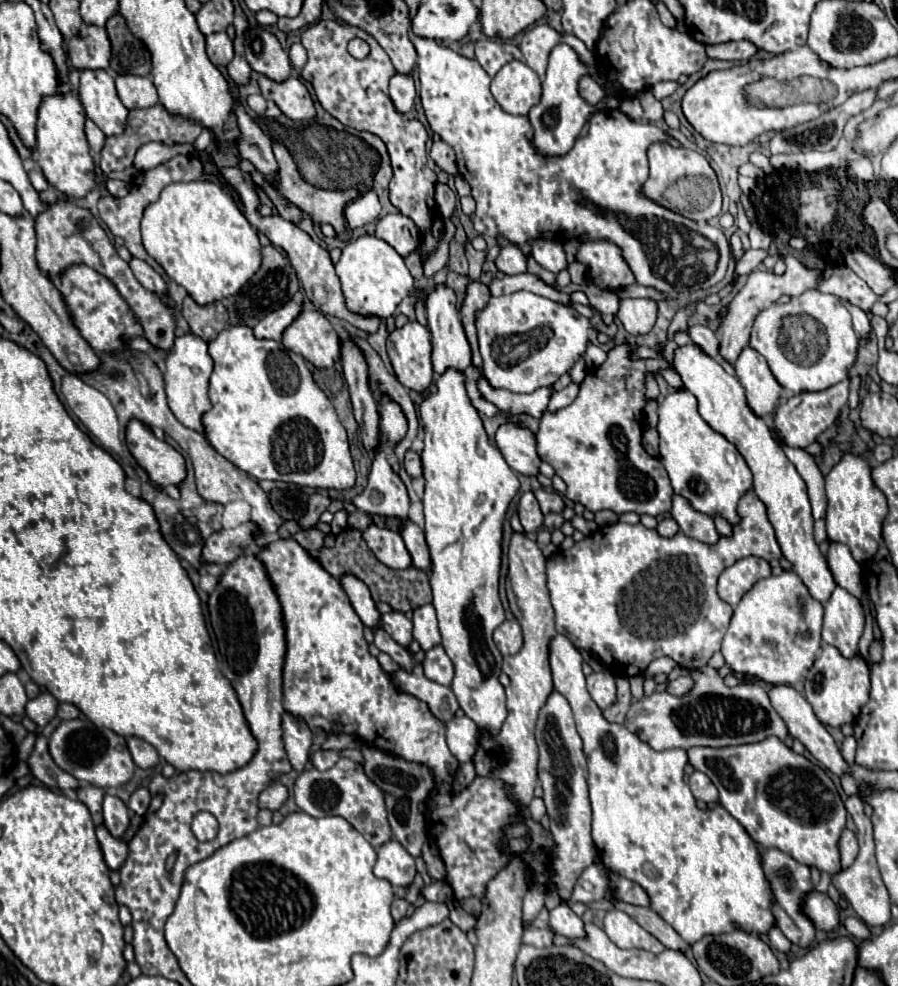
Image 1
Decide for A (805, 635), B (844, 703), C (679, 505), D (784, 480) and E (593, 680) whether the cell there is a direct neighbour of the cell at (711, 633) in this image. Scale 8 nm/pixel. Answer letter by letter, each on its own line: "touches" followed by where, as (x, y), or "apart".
A: touches (727, 628)
B: apart
C: touches (699, 539)
D: touches (769, 520)
E: touches (611, 671)

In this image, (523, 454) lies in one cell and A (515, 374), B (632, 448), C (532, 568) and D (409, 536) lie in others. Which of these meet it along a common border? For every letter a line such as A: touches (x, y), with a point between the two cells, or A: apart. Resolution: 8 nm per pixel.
A: apart
B: touches (536, 449)
C: apart
D: apart

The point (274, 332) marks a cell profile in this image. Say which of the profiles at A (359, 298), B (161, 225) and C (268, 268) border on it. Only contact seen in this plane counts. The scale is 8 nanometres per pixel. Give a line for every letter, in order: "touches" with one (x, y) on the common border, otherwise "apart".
A: apart
B: apart
C: touches (272, 311)

